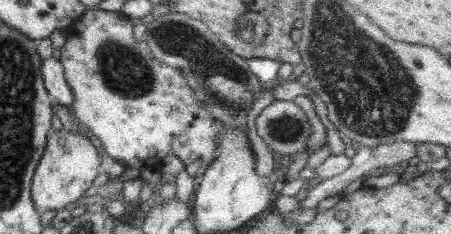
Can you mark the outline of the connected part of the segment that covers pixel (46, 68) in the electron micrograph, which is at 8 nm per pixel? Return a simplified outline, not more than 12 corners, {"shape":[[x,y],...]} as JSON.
{"shape":[[42,60],[46,90],[59,104],[72,107],[73,93],[61,60]]}

